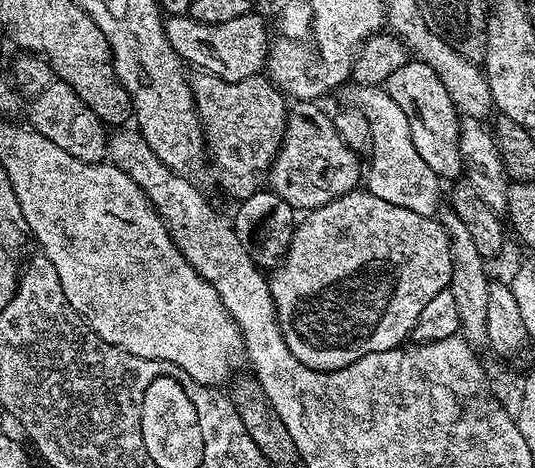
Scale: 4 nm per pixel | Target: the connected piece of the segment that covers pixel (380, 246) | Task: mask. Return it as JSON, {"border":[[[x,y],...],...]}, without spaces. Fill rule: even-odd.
{"border":[[[367,189],[351,191],[334,201],[330,201],[325,207],[316,207],[313,211],[307,212],[297,222],[296,232],[292,235],[290,261],[285,262],[270,279],[272,296],[281,312],[294,310],[296,302],[299,299],[304,299],[304,351],[302,350],[302,358],[307,367],[313,367],[316,371],[333,371],[339,367],[345,367],[354,361],[358,361],[358,357],[366,357],[366,353],[397,350],[403,344],[400,342],[411,336],[414,325],[418,325],[418,317],[422,317],[422,309],[426,309],[426,304],[437,293],[449,290],[451,281],[452,250],[450,249],[450,237],[447,229],[441,225],[439,218],[414,213],[410,209],[402,209],[398,205],[390,205],[386,201],[382,201],[382,197],[371,195]]]}

